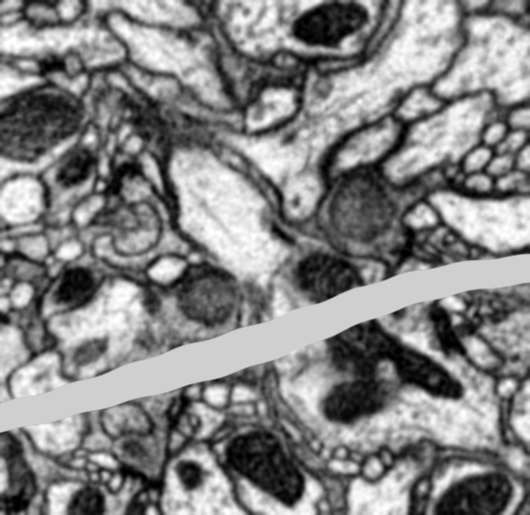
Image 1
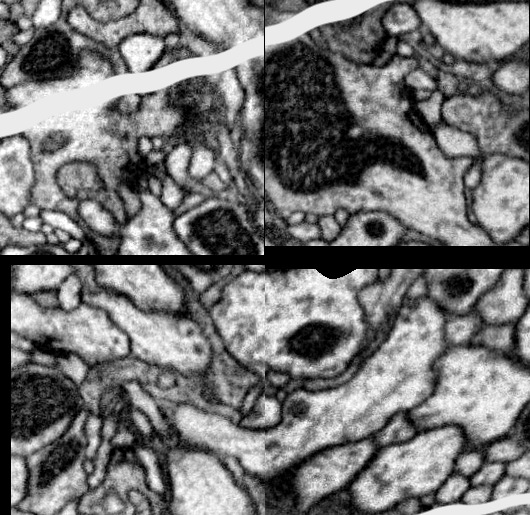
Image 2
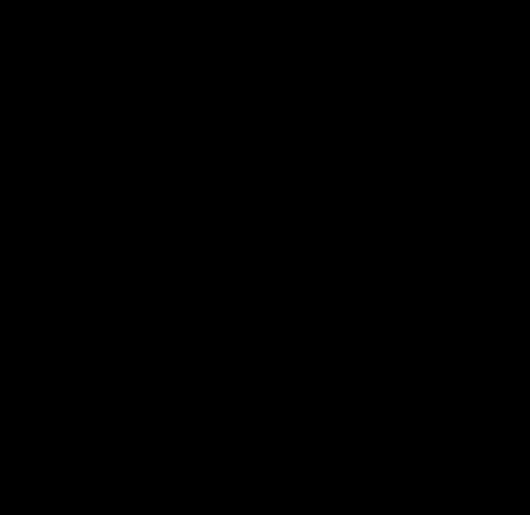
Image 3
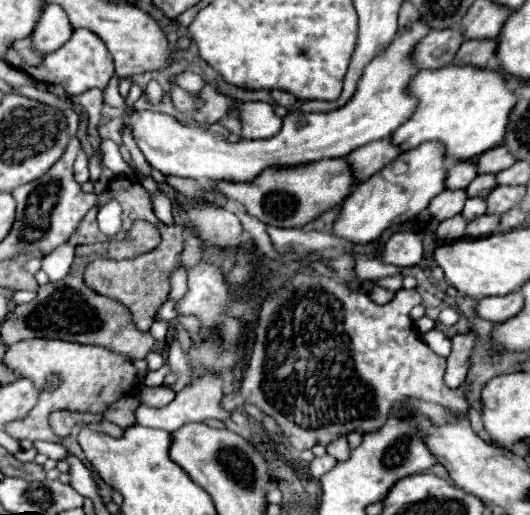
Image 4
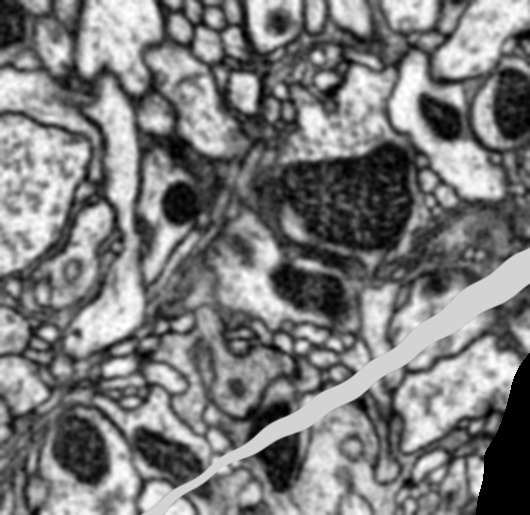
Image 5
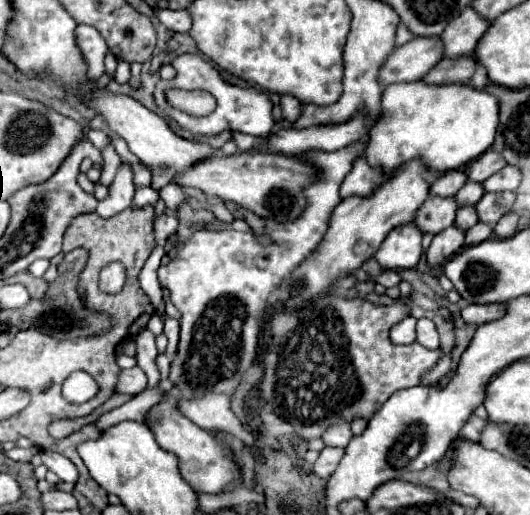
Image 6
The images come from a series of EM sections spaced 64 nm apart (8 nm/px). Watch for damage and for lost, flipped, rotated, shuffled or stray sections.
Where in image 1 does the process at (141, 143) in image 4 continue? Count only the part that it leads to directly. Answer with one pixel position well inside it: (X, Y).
(429, 34)

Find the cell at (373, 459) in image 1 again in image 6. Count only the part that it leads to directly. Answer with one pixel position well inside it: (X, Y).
(337, 437)

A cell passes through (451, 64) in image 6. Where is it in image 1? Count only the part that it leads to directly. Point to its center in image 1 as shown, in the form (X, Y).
(516, 3)

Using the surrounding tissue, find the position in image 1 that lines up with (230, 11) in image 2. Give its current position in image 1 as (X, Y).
(254, 233)

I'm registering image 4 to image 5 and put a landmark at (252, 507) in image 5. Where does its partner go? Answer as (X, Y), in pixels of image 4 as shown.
(4, 299)

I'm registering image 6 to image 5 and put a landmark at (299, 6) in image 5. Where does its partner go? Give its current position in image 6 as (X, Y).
(493, 294)

